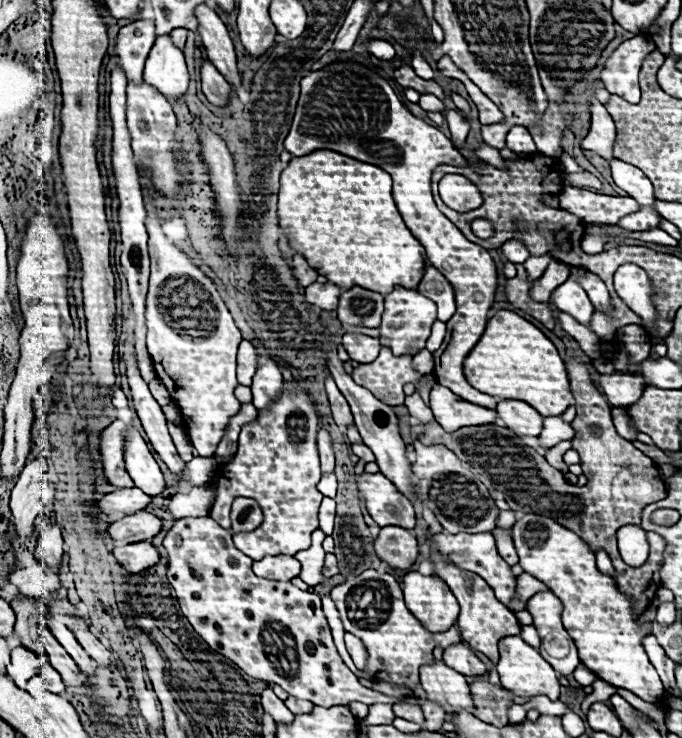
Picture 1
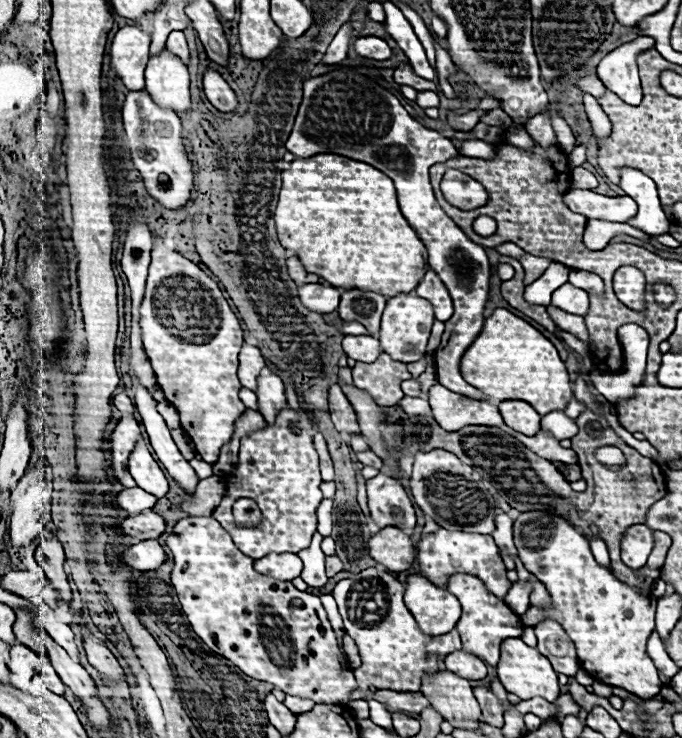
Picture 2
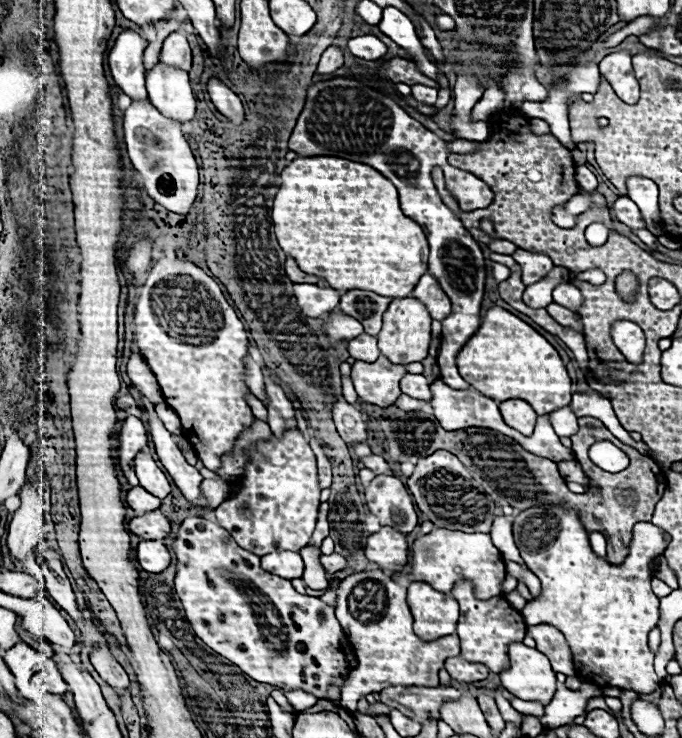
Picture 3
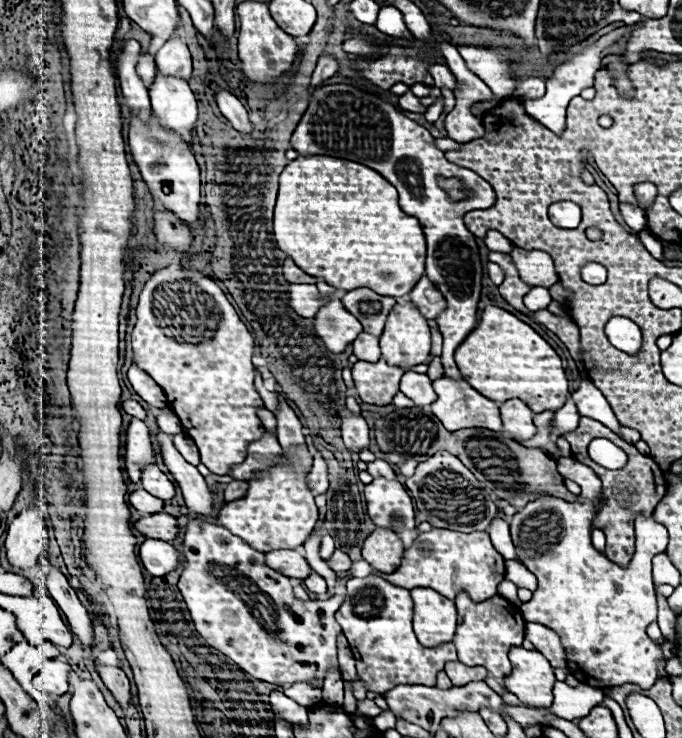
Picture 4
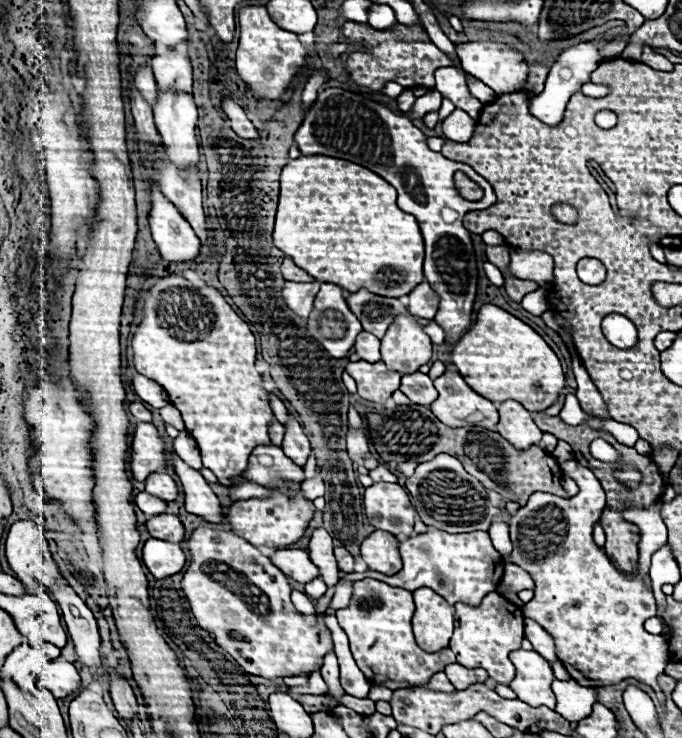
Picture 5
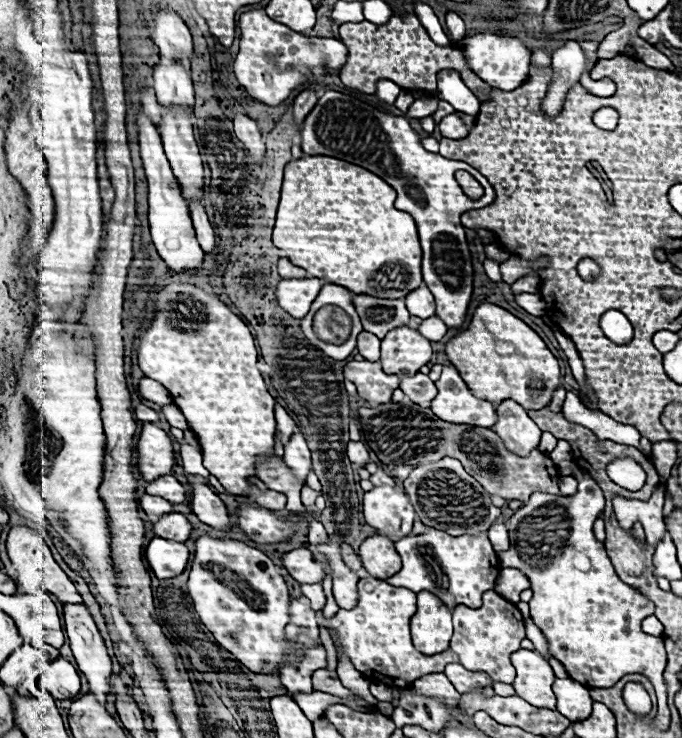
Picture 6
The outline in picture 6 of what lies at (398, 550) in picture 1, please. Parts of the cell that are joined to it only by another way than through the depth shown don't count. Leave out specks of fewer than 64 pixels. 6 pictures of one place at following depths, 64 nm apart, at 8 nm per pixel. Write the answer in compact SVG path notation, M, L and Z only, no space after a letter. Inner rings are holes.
M374 534L366 538L360 546L360 558L368 574L376 578L390 578L394 572L400 572L402 562L394 548L394 542L382 534Z

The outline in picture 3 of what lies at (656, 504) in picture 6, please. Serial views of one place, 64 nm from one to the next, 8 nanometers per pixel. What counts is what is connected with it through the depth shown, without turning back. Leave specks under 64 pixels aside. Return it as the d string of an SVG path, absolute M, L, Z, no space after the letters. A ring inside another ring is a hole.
M576 460L558 462L557 467L566 482L576 482L588 486L588 478ZM542 504L520 512L514 520L514 540L512 540L512 522L506 516L496 516L490 536L494 546L502 552L504 560L518 562L523 568L530 568L542 582L542 596L530 600L522 610L526 624L554 624L568 640L572 648L572 660L580 676L596 682L596 686L616 686L626 690L636 690L638 694L650 694L660 686L660 680L654 672L654 654L648 648L648 632L658 624L658 596L650 588L650 568L648 562L652 556L662 554L666 542L662 538L664 530L654 528L650 522L638 522L632 529L631 549L622 566L606 566L606 560L600 560L588 542L588 534L582 528L578 514L572 509Z

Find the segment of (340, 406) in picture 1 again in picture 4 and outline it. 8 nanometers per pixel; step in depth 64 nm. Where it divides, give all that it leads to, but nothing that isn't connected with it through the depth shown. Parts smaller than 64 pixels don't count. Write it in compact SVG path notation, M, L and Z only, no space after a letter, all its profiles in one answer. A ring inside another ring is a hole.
M346 406L338 412L340 418L340 432L344 438L344 444L350 452L360 452L362 448L368 448L368 424L362 418L362 414L350 412Z

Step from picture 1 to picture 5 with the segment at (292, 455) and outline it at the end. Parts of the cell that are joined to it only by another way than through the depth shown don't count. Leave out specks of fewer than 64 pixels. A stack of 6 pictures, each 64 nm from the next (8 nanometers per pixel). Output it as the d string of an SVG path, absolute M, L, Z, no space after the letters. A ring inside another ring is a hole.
M300 484L292 488L292 496L284 494L282 490L278 488L268 488L270 490L270 496L266 498L248 498L248 500L238 500L234 502L232 506L228 506L226 510L226 522L230 524L232 532L236 532L238 536L246 538L252 546L260 548L260 546L266 546L266 548L286 548L286 546L292 546L296 544L306 528L310 526L312 518L314 518L314 504L310 500L306 500L302 496L302 490L300 490Z

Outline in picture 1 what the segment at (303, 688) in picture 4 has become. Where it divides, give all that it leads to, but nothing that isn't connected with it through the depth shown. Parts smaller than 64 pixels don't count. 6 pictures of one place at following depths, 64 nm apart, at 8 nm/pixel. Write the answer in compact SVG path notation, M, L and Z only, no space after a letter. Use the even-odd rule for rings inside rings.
M288 696L286 700L284 700L284 704L288 706L288 710L292 712L292 714L312 714L312 710L314 710L314 704L310 704L310 702L306 702L306 700L298 700L298 698L294 698L294 696Z

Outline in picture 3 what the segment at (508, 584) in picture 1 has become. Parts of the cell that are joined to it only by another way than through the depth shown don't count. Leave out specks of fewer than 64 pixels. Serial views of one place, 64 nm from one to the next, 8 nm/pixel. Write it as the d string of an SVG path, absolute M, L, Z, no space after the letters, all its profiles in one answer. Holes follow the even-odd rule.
M434 528L430 534L424 534L414 540L412 544L412 562L410 572L406 574L408 582L422 580L428 582L432 588L438 588L440 592L450 594L450 588L454 582L466 578L476 586L476 592L480 598L490 596L502 596L502 582L506 578L504 560L498 548L492 544L490 534L466 534L458 530L446 530L446 528Z

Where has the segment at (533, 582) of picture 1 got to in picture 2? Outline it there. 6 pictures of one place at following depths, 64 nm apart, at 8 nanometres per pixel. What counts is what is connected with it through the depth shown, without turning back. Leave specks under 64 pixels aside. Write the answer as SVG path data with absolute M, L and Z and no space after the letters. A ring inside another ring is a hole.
M530 580L522 583L517 581L506 595L506 604L518 615L524 614L528 609L528 597L533 590L533 585Z

